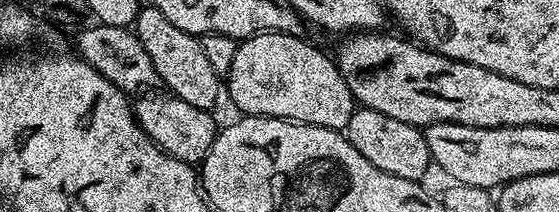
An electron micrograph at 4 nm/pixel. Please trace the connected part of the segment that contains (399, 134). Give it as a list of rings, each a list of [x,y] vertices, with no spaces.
[[[363,107],[353,108],[346,136],[351,145],[362,151],[362,155],[366,155],[366,159],[370,159],[374,167],[378,167],[378,171],[398,175],[398,179],[423,182],[424,176],[428,173],[428,165],[430,169],[433,164],[423,132],[410,123],[402,123],[402,119],[382,115],[382,111]]]

